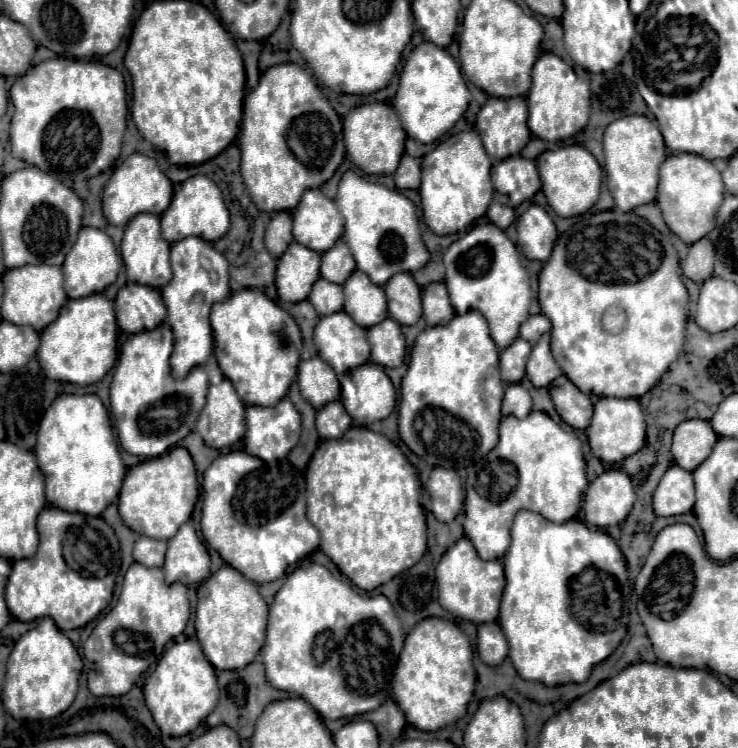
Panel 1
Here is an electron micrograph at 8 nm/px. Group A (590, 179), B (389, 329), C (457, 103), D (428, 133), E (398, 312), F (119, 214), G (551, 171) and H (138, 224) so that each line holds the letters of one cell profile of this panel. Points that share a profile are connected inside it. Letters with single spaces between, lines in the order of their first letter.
A G
B
C D
E
F
H

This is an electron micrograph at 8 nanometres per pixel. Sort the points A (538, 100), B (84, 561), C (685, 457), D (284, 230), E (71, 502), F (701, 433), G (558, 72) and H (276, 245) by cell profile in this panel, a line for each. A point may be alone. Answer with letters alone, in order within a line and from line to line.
A G
B
C F
D H
E

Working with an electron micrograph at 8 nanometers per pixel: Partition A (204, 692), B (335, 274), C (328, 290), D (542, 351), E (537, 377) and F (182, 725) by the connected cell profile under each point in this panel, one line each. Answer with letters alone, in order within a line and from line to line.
A F
B
C
D E

